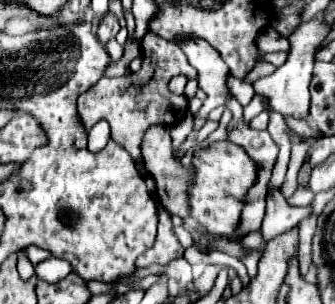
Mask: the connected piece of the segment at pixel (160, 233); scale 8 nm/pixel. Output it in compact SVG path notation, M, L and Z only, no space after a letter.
M159 209L158 223L164 223L158 226L157 236L153 248L149 248L145 254L137 258L137 268L149 266L149 264L169 264L175 258L183 256L183 246L173 232L172 223L169 213Z

